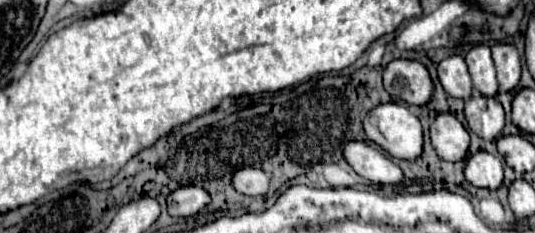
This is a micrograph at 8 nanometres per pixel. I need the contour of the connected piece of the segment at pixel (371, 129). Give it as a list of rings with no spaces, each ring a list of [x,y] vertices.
[[[388,101],[368,111],[364,119],[368,139],[398,159],[416,159],[422,153],[422,125],[408,107]]]

